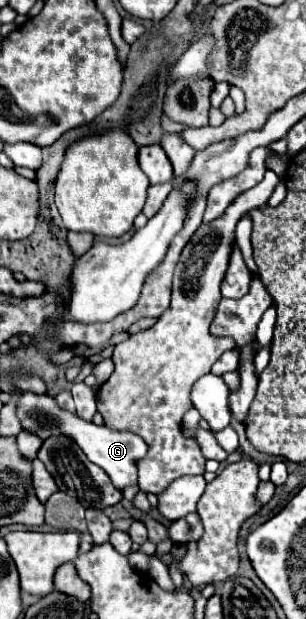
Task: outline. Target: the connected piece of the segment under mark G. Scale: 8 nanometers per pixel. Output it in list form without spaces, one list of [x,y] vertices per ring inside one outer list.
[[[32,391],[22,393],[16,403],[16,417],[20,419],[20,425],[24,431],[38,435],[42,441],[46,441],[52,435],[66,435],[68,439],[72,439],[92,463],[96,463],[98,467],[102,467],[108,473],[108,477],[112,479],[116,489],[124,489],[126,485],[134,485],[138,481],[136,465],[148,451],[148,445],[142,441],[142,437],[138,437],[130,431],[112,431],[106,425],[98,427],[92,421],[84,421],[76,413],[62,409],[56,403],[56,399],[50,397],[48,393],[44,393],[44,395],[36,395]]]

